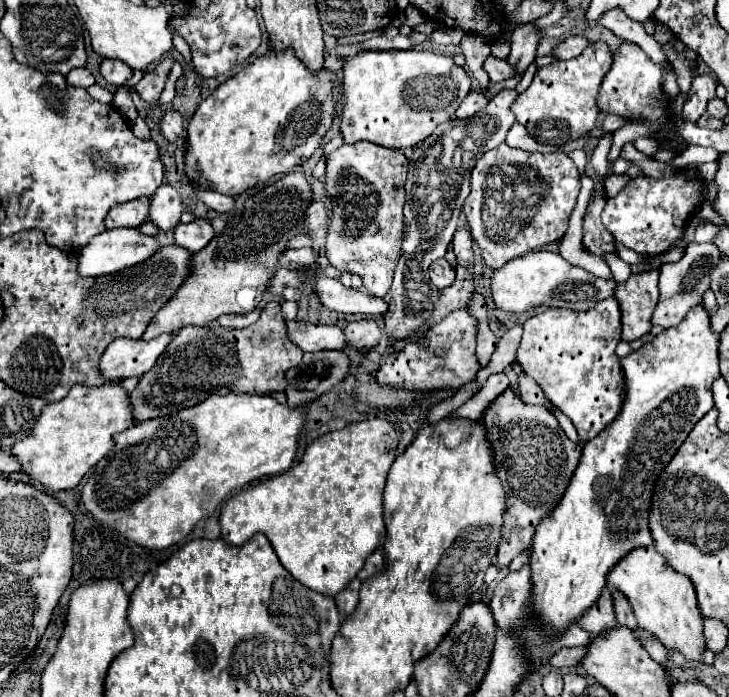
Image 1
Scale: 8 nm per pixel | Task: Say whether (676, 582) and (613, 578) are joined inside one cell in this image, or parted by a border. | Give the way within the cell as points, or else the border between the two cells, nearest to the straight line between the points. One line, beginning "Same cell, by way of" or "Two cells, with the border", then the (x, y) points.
Same cell, by way of (643, 576)

